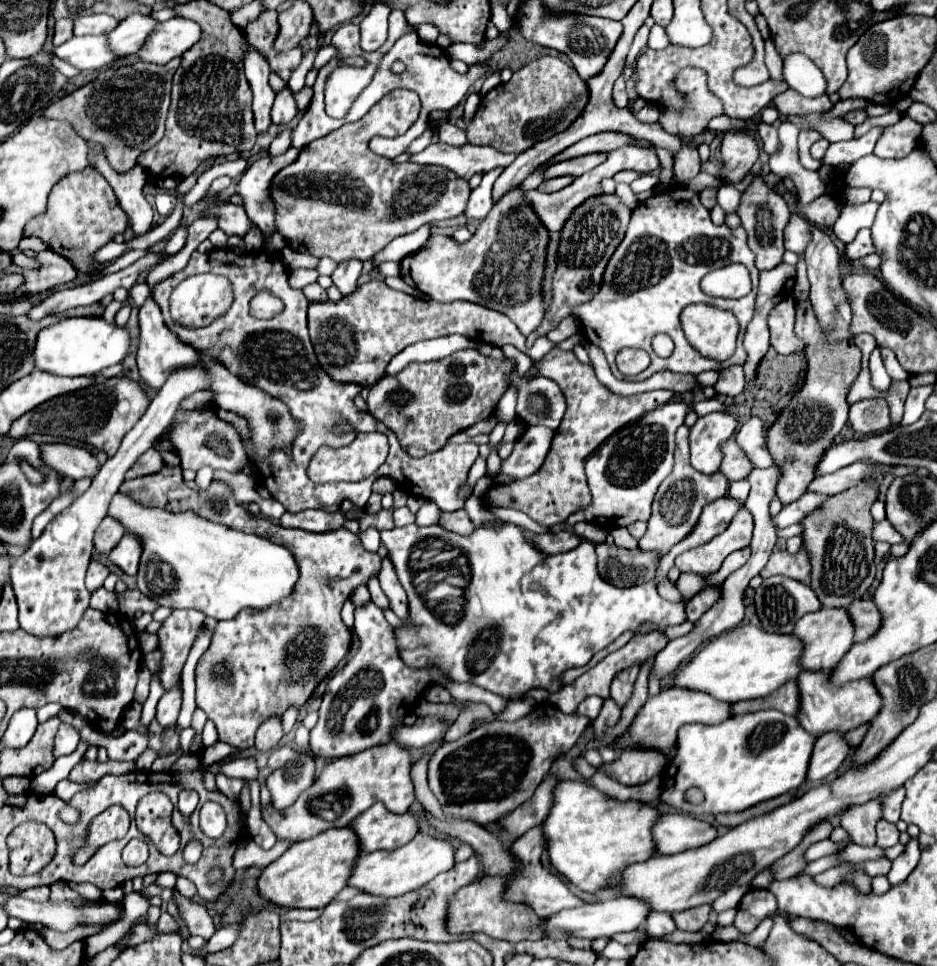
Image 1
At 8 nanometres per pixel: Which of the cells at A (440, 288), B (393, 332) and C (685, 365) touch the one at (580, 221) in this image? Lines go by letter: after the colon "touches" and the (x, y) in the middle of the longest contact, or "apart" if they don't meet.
A: touches (538, 324)
B: touches (534, 342)
C: touches (605, 267)

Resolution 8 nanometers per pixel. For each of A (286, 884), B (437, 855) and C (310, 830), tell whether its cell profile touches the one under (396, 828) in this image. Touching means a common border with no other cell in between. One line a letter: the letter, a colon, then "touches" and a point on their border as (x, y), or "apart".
A: touches (356, 838)
B: touches (391, 849)
C: touches (374, 804)

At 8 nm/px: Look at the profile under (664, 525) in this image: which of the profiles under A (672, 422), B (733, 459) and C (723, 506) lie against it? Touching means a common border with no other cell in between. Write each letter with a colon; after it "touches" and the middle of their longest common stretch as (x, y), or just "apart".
A: touches (668, 474)
B: touches (724, 476)
C: touches (693, 527)

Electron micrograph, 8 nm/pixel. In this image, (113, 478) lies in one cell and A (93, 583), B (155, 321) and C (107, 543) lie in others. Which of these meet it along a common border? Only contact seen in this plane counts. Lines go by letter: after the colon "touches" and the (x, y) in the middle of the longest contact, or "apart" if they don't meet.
A: touches (85, 578)
B: touches (177, 369)
C: touches (95, 529)

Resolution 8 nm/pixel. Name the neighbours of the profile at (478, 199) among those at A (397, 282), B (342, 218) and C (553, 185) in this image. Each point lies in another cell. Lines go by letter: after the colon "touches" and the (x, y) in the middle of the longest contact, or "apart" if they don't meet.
A: apart
B: touches (467, 201)
C: apart

